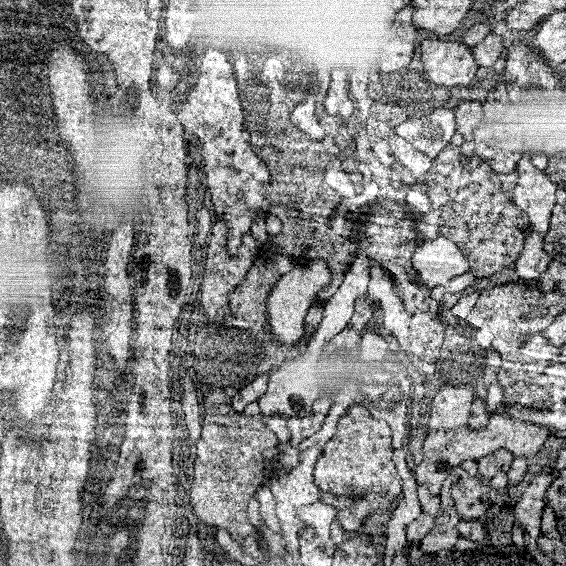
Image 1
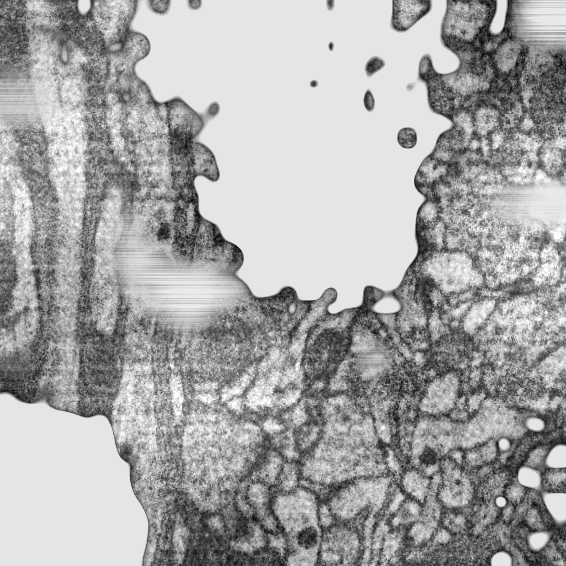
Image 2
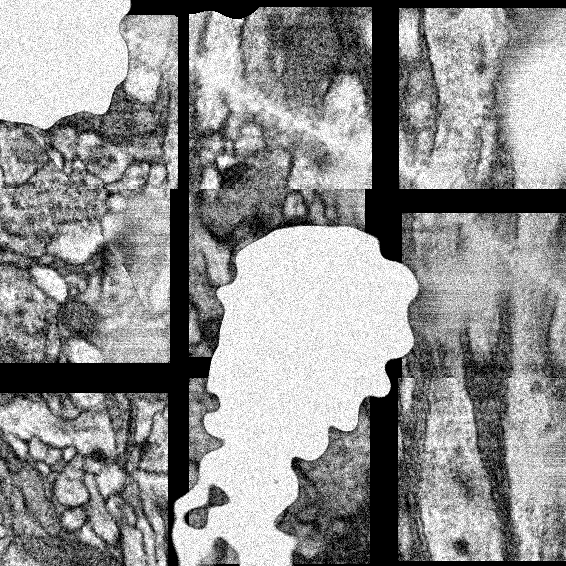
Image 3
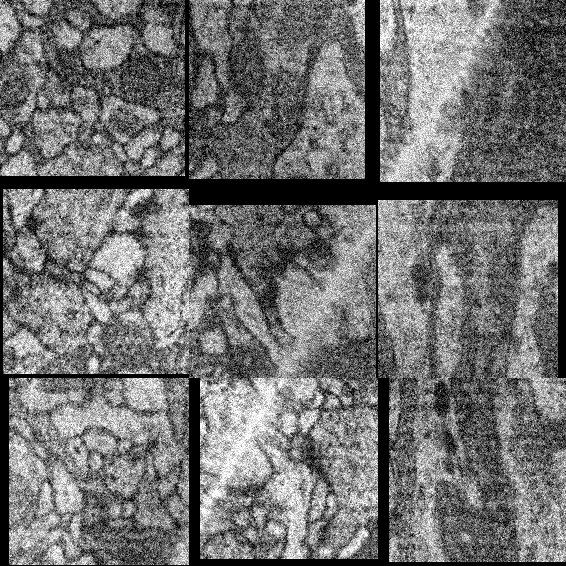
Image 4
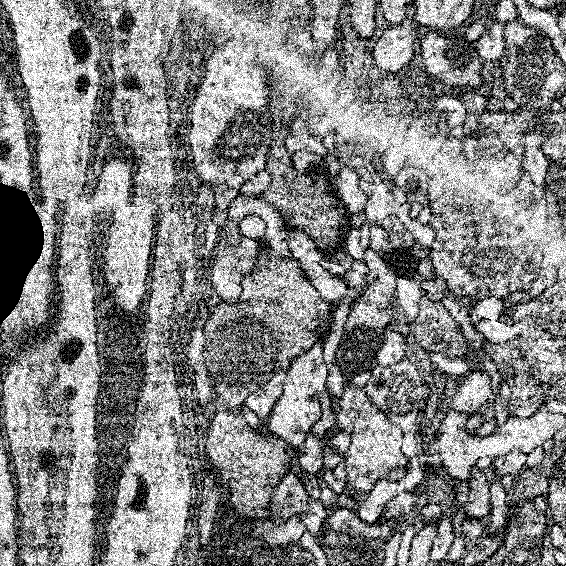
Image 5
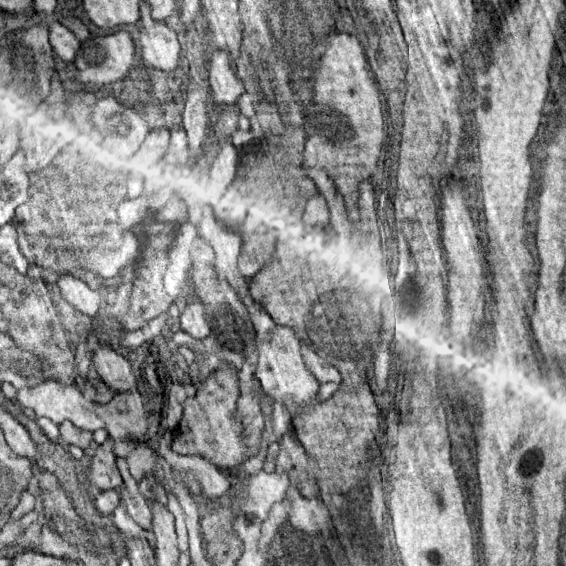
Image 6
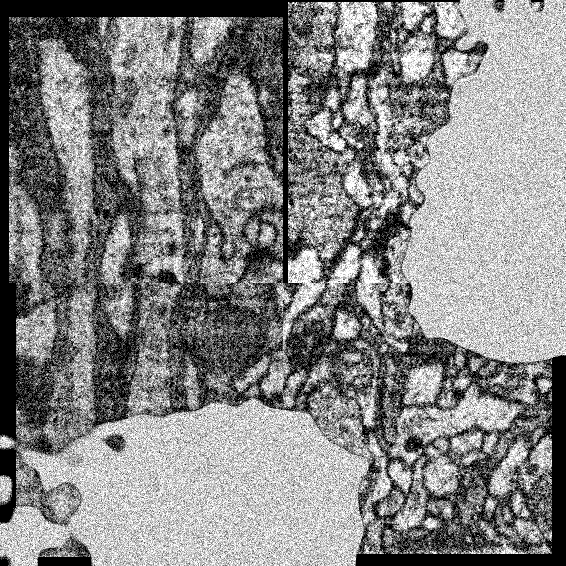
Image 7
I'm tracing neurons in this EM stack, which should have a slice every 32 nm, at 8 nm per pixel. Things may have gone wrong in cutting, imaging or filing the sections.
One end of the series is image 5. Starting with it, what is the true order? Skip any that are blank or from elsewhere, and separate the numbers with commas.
5, 6, 3, 2, 7, 1, 4

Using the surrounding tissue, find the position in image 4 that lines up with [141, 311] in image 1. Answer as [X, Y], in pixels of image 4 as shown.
[424, 324]

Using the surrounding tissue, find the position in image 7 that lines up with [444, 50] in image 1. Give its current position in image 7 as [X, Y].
[464, 60]

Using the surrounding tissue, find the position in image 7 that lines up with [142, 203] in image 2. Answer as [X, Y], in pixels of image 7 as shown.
[151, 219]

